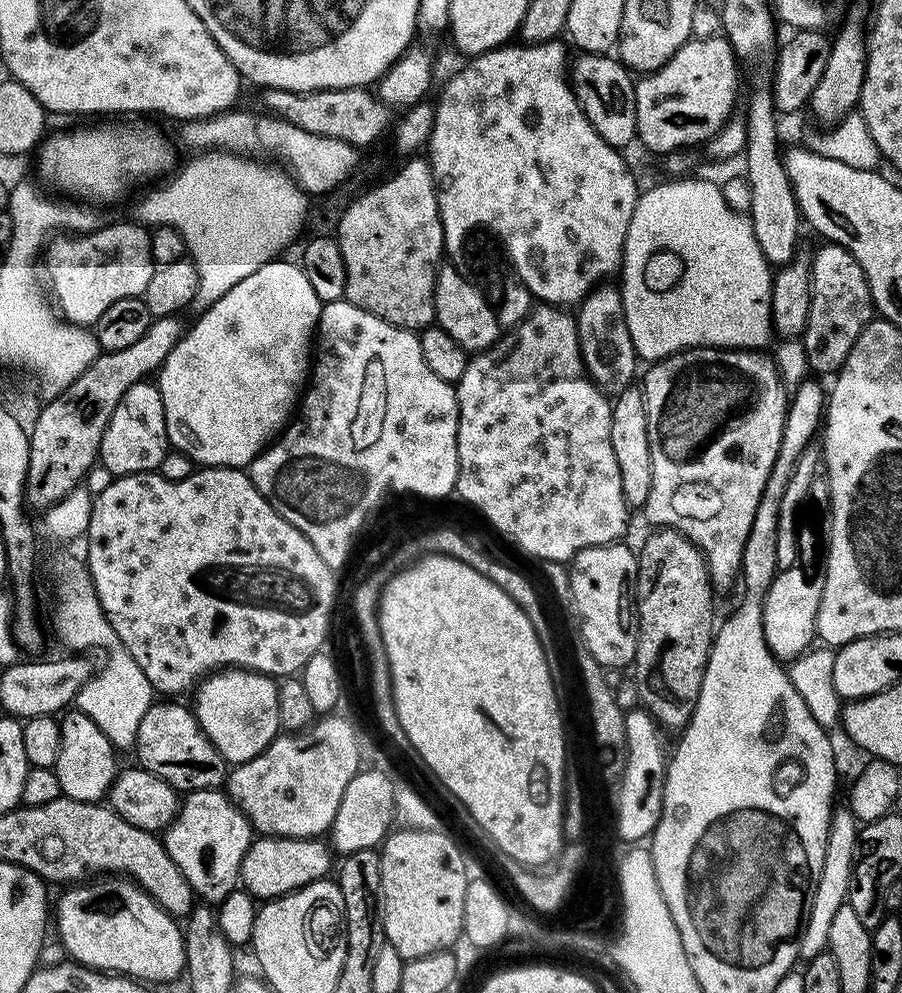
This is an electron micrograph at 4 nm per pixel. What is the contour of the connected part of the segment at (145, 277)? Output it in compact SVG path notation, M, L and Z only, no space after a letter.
M139 222L108 224L105 228L100 226L83 234L61 236L64 236L61 240L53 239L47 245L46 255L42 260L42 276L59 315L69 324L95 326L112 303L124 298L143 297L146 285L150 283L150 274L154 274L157 266L156 261L152 259L151 235L145 225Z

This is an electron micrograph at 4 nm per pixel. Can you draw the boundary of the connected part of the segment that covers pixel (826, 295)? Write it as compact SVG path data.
M838 244L823 245L824 253L818 260L818 275L814 280L814 299L808 317L808 327L802 333L804 348L808 353L808 367L813 373L831 377L844 367L850 350L856 344L865 324L873 319L872 295L864 271L855 260L846 258Z

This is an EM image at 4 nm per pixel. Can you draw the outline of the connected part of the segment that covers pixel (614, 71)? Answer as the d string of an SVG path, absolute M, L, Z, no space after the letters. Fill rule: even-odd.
M580 54L571 61L570 83L590 126L602 134L608 145L624 150L636 135L636 86L628 68L612 54Z

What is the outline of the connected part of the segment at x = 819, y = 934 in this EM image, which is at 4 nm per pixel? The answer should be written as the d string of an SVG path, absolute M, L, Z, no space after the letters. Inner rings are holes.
M847 806L837 807L832 813L832 821L828 827L826 858L822 858L822 874L818 878L814 906L810 906L810 922L806 922L806 930L802 937L807 949L823 951L828 947L830 926L834 923L834 914L838 914L838 906L842 906L848 899L852 881L852 864L856 860L857 839L858 821L856 816Z

